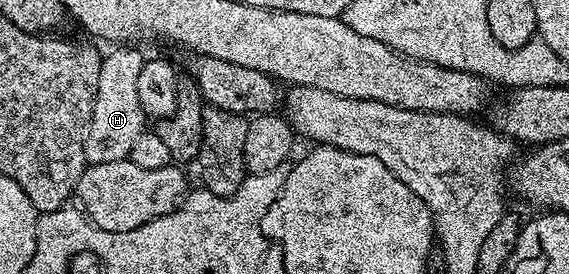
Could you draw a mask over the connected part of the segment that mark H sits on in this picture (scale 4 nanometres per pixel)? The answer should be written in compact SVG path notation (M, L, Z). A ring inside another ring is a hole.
M117 46L114 52L105 52L101 69L99 70L99 90L95 98L95 106L91 114L91 122L85 139L85 158L89 164L102 164L103 162L119 162L127 160L131 154L131 146L135 146L135 138L147 131L147 117L143 106L139 106L139 70L143 70L146 57L141 56L140 47Z

